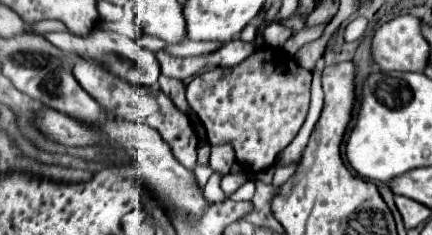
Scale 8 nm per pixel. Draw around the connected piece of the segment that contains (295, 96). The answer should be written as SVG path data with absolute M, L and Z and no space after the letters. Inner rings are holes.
M232 39L210 57L174 57L163 50L155 53L162 75L174 79L188 79L208 63L222 65L202 75L196 75L186 87L186 99L192 111L200 117L202 125L206 127L208 141L212 145L228 143L232 147L238 147L238 163L248 173L260 173L268 167L274 167L278 155L298 135L310 107L312 71L300 67L298 61L292 55L288 55L284 49L278 47L260 49L263 44L263 39L254 39L250 43ZM222 89L252 89L252 95L240 95L244 97L244 103L240 101L240 121L234 105L230 105L232 99L226 103L226 91Z

